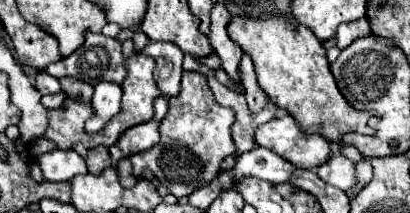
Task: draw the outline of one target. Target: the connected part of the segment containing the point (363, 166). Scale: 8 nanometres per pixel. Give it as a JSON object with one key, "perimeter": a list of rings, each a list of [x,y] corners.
{"perimeter":[[[359,161],[357,165],[355,165],[355,173],[357,173],[357,183],[355,183],[355,187],[351,189],[351,191],[347,191],[347,195],[349,197],[355,197],[357,195],[357,191],[361,189],[361,187],[365,187],[369,181],[371,181],[371,177],[373,177],[373,171],[371,171],[371,165],[367,163],[367,161]]]}

